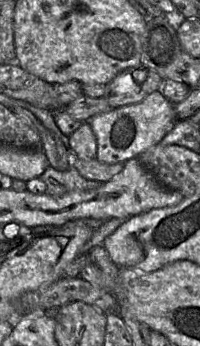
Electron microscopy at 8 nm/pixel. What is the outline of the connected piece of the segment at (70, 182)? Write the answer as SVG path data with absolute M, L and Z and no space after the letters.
M49 166L39 178L47 186L46 193L53 197L60 197L74 190L93 190L103 184L82 177L74 166L66 171L58 171Z

